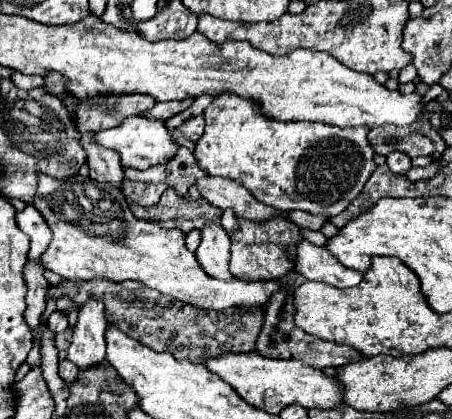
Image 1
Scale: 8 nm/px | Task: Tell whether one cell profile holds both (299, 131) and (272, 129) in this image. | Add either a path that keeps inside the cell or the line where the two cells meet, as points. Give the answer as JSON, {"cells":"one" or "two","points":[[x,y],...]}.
{"cells":"one","points":[[285,133]]}

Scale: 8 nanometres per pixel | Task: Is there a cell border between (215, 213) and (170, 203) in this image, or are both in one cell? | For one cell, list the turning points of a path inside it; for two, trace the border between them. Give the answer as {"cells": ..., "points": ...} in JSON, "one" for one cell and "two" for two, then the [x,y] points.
{"cells":"one","points":[[191,211]]}

